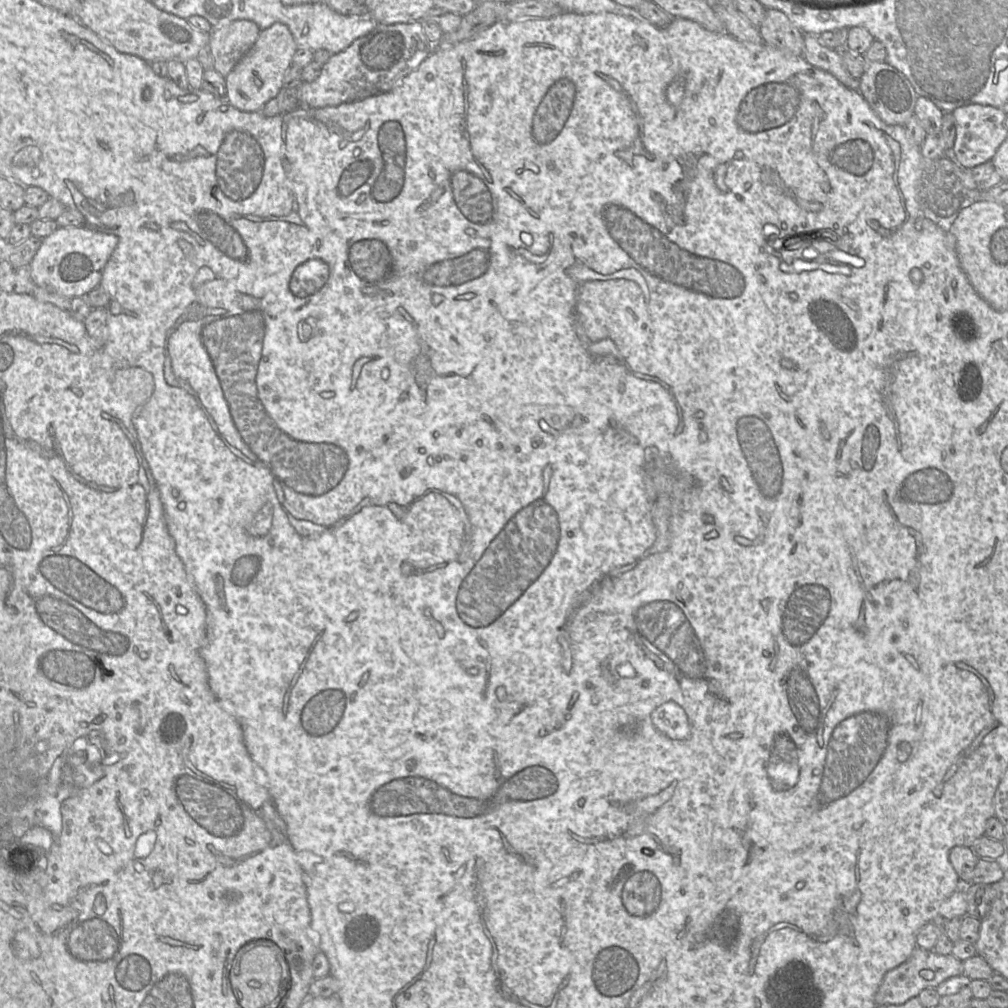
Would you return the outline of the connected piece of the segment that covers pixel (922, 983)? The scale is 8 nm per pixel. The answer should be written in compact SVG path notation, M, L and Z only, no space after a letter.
M916 946L910 957L888 971L875 994L875 1003L877 1005L900 1005L909 999L916 997L926 988L936 988L939 984L953 976L964 975L963 962L952 955L941 955L933 950L925 950Z

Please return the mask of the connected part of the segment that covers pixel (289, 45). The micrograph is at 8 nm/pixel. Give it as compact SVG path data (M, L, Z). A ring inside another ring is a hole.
M274 23L261 30L254 45L225 78L226 98L229 103L243 112L259 111L283 87L284 75L291 66L297 49L292 33L285 24Z

